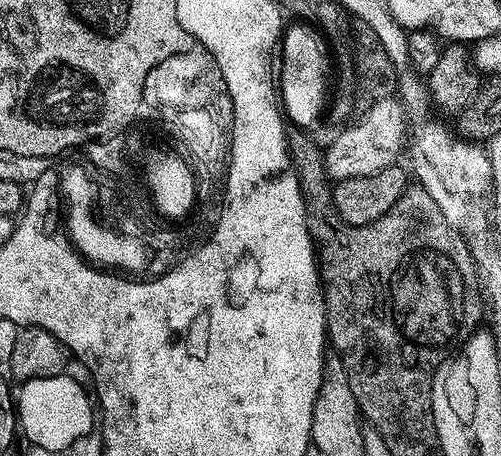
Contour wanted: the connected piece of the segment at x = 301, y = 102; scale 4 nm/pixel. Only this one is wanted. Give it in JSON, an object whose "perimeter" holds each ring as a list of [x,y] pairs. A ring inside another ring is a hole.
{"perimeter":[[[290,25],[281,38],[283,58],[281,76],[279,75],[279,95],[286,119],[299,128],[316,125],[324,113],[327,102],[327,96],[325,100],[327,58],[314,34],[314,30],[309,26]]]}

